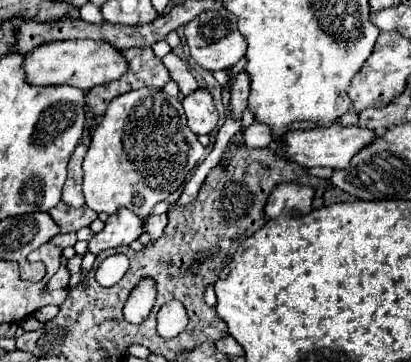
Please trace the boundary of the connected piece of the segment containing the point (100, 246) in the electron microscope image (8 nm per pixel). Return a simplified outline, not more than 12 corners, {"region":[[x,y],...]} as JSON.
{"region":[[128,208],[106,220],[88,250],[128,246],[144,232],[142,220]]}

